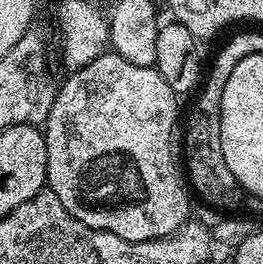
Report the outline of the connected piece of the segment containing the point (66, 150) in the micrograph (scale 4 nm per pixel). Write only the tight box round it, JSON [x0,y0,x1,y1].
[43,52,191,242]

